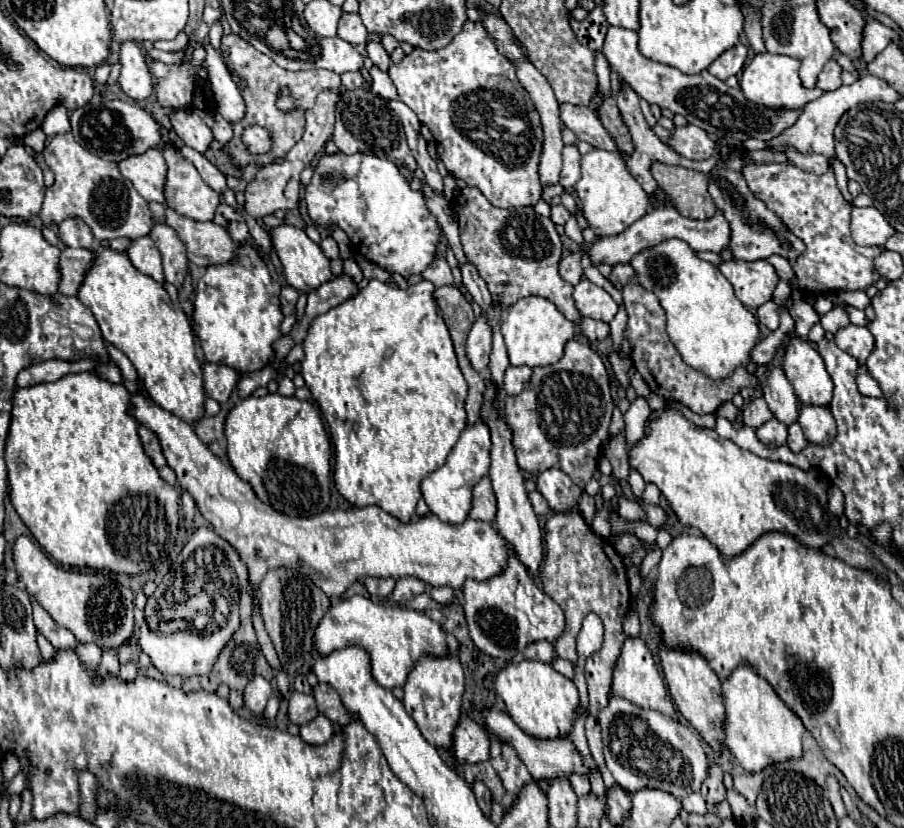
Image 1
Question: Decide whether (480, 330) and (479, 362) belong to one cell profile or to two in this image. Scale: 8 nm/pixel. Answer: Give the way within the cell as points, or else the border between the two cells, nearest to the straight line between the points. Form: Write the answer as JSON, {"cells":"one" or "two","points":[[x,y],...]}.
{"cells":"one","points":[[470,346]]}

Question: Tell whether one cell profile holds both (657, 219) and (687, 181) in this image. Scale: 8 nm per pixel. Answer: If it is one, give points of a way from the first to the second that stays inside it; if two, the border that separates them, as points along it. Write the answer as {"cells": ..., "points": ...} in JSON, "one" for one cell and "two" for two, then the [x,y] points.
{"cells":"two","points":[[671,205],[674,205],[674,208],[681,212],[682,216],[696,220],[706,221],[712,218],[717,211]]}

